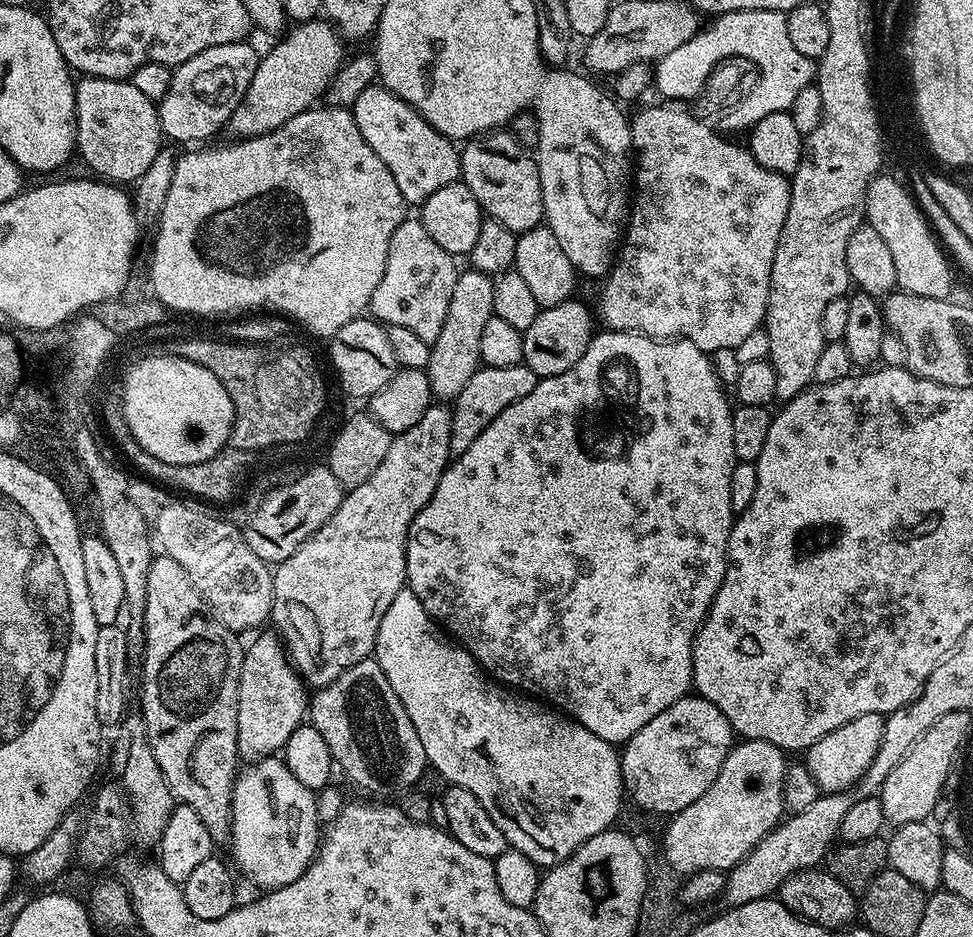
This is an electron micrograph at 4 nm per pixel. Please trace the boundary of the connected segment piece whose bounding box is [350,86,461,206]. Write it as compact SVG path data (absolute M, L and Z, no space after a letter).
M371 86L363 90L350 111L370 150L374 150L374 154L386 162L386 170L394 174L394 182L398 182L398 190L402 190L405 205L422 206L430 194L461 179L457 145L438 134L438 130L434 130L434 126L430 126L430 122L426 122L418 110L411 108L387 88Z

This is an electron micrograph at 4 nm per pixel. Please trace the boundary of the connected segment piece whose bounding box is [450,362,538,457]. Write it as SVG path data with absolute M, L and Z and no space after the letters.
M522 362L514 366L494 366L493 368L481 366L477 368L474 378L470 378L470 382L466 382L466 386L462 386L462 390L451 405L450 450L452 456L458 457L466 450L470 450L470 442L474 442L474 438L478 438L478 434L482 434L482 430L486 430L486 426L490 426L490 422L494 418L498 418L498 414L502 414L502 410L506 410L506 406L518 402L518 398L526 398L526 394L530 394L530 390L534 390L537 379L534 370L530 370Z

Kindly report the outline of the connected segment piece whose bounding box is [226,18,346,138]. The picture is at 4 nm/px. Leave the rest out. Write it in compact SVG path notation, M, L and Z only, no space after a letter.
M327 19L306 20L293 28L296 29L292 33L289 31L280 38L285 40L278 41L265 56L263 53L259 57L254 78L226 125L233 137L247 138L273 132L290 122L290 118L313 107L345 63L345 41Z

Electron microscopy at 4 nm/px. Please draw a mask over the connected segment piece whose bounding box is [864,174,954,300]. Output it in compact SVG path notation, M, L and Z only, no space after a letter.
M877 174L868 183L864 214L866 222L878 230L878 234L890 250L890 258L894 258L894 274L896 288L901 292L918 294L918 298L949 299L952 293L952 276L954 268L945 251L940 247L936 233L928 226L928 219L917 206L911 191L892 176Z

